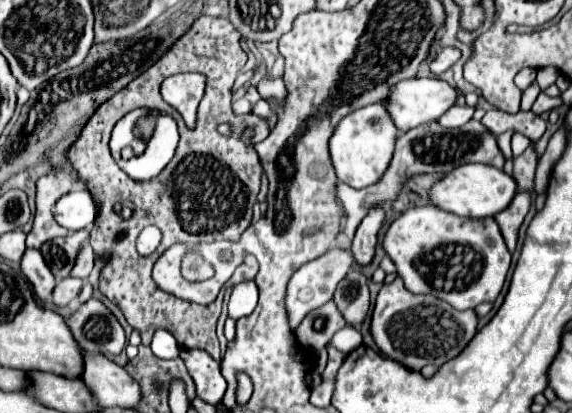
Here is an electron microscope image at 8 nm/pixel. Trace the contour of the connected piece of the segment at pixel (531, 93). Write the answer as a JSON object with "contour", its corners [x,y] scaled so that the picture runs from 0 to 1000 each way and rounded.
{"contour":[[[932,196],[918,220],[914,220],[914,249],[909,252],[909,266],[925,269],[928,264],[928,254],[932,254],[932,245],[939,240],[939,230],[946,225],[946,215],[942,215],[942,206],[939,206],[939,196]]]}

